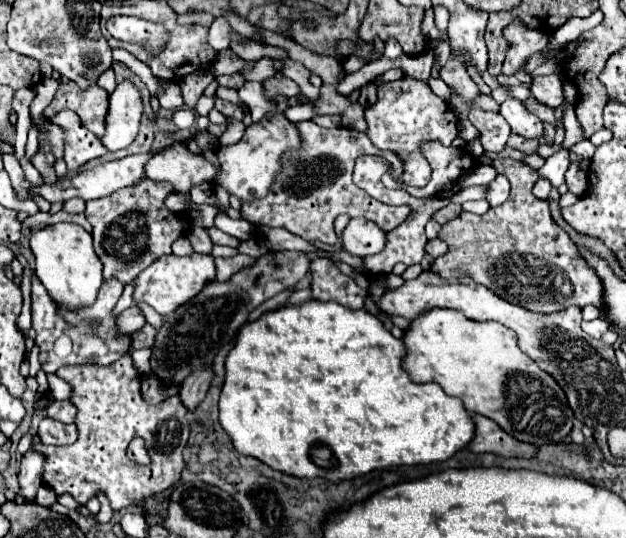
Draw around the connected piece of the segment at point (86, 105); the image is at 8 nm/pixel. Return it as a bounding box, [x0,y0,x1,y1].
[44,82,110,136]

